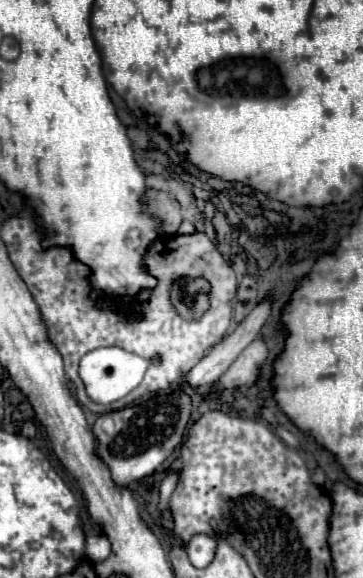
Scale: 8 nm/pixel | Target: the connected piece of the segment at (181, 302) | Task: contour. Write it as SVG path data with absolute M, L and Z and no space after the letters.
M179 279L171 287L171 305L179 317L187 321L197 321L209 309L211 285L207 279Z

